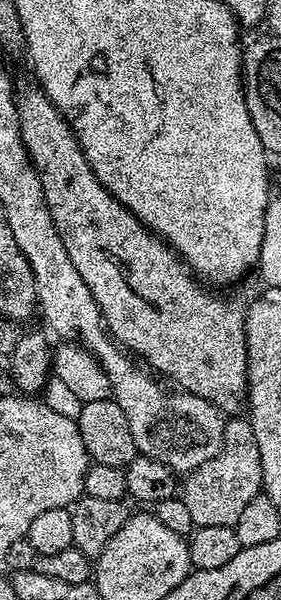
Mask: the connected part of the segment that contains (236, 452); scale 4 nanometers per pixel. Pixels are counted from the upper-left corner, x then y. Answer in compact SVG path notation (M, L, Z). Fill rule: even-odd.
M230 418L224 426L224 438L218 453L204 466L200 466L185 477L180 488L180 499L188 506L192 522L200 528L204 526L234 527L244 506L252 502L263 491L260 446L256 446L256 434L249 419Z

